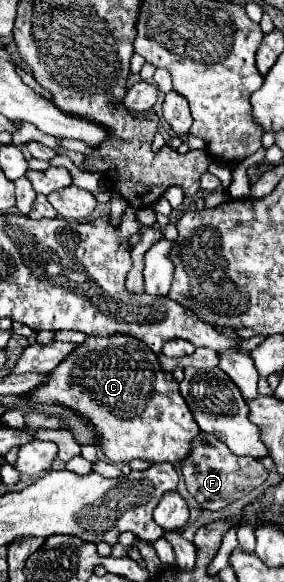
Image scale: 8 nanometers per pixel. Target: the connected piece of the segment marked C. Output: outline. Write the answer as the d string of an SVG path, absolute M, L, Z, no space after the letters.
M111 334L111 338L95 338L87 336L85 342L77 344L75 350L53 370L47 374L47 380L39 384L33 392L27 394L29 404L61 404L79 414L85 422L95 428L95 436L105 458L113 464L131 462L135 458L151 460L151 462L181 462L191 452L191 440L199 434L199 426L195 426L193 414L187 408L183 396L179 394L179 386L171 372L165 372L159 366L159 356L147 350L143 342L135 342L135 338L127 338L127 334Z

